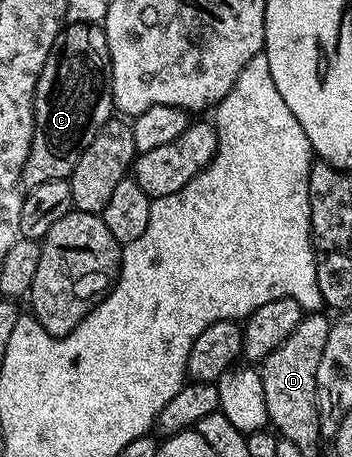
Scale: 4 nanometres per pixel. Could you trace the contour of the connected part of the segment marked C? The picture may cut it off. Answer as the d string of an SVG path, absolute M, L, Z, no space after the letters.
M70 23L59 31L34 90L34 136L24 161L22 183L27 188L53 179L69 179L80 153L112 118L110 50L105 30L92 23Z

